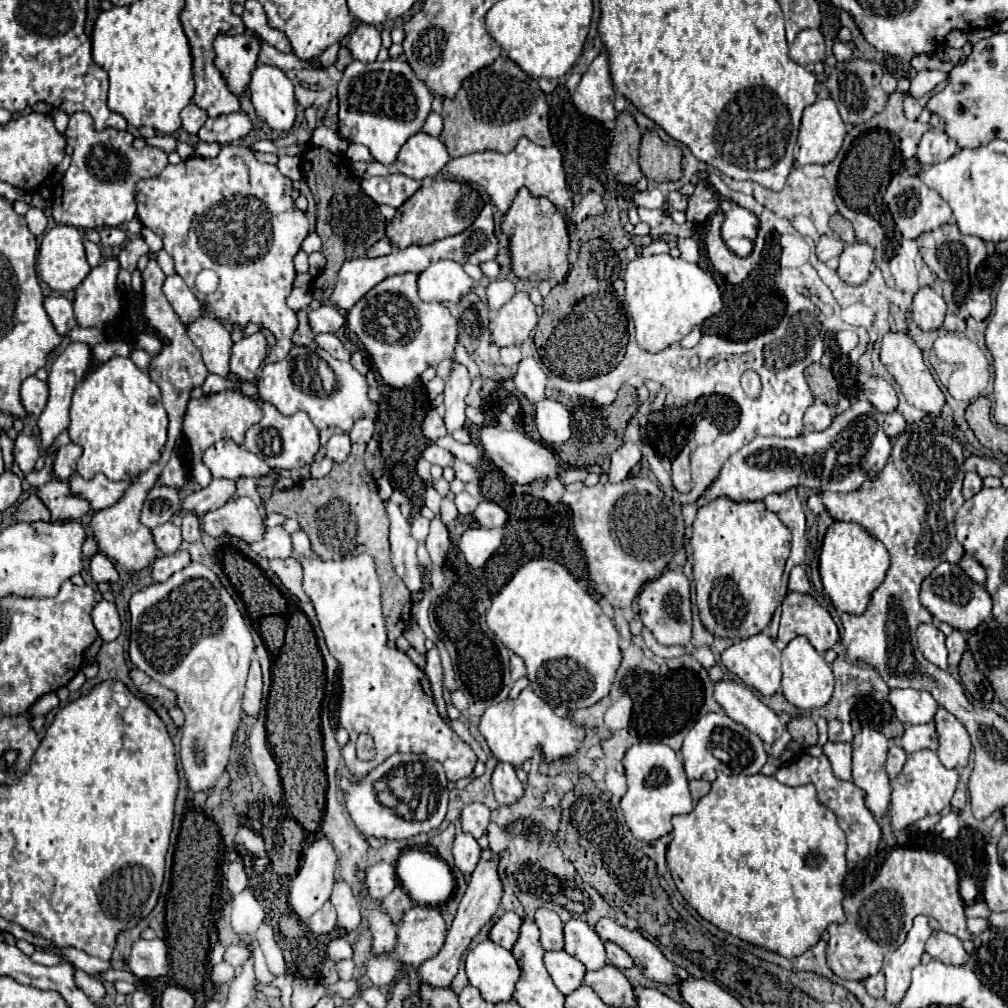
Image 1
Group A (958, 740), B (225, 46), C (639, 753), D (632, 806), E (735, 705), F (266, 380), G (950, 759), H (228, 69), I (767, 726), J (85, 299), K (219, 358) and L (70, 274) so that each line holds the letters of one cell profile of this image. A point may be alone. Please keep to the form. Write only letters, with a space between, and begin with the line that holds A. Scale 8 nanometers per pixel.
A G
B H
C D
E I
F
J
K
L

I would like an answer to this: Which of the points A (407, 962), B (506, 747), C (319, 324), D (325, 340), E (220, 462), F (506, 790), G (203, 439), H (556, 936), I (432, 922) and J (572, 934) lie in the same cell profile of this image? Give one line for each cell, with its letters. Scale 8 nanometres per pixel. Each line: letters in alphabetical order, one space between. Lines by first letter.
A I
B
C
D
E
F
G
H
J

